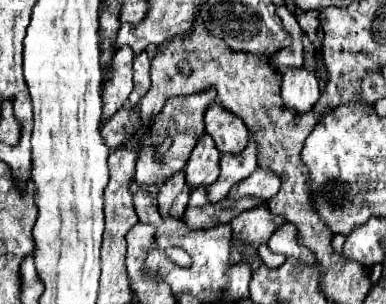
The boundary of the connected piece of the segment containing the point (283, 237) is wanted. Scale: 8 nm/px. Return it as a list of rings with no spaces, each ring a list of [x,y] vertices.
[[[284,224],[282,228],[278,228],[274,232],[274,236],[268,240],[268,248],[272,252],[280,252],[284,256],[298,258],[300,262],[304,262],[308,266],[316,264],[316,256],[306,246],[298,244],[298,230],[294,224]]]

